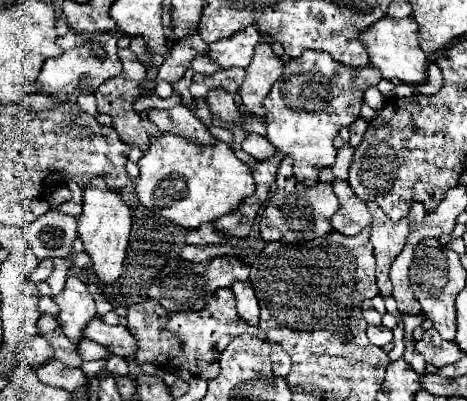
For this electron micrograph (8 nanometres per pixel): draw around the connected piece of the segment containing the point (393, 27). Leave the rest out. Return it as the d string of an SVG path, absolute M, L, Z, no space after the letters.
M385 16L383 20L379 20L379 24L373 24L371 28L367 28L367 32L363 32L361 40L369 52L371 64L375 64L383 72L385 80L399 78L405 84L423 84L429 80L427 54L421 50L417 34L419 34L419 28L417 28L415 20L411 20L411 18L391 20L389 16Z

